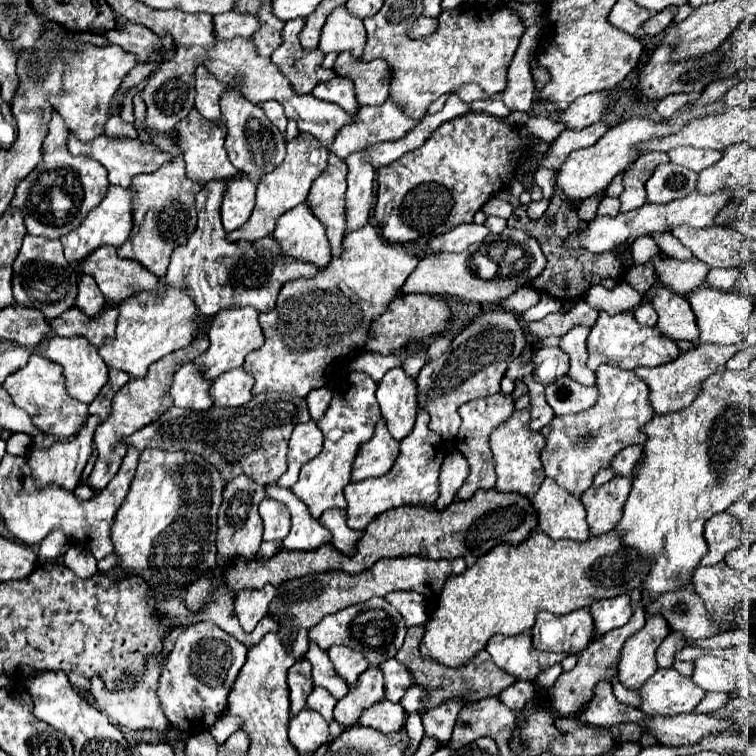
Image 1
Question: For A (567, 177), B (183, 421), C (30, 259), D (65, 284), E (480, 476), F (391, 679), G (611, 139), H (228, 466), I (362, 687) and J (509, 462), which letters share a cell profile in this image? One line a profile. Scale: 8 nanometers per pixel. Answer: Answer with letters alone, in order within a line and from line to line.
A G
B H
C D
E
F
I
J

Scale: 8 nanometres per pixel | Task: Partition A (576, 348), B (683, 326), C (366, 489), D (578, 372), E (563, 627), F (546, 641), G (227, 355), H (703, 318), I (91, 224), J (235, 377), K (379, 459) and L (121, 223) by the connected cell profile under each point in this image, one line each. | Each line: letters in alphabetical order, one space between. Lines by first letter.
A D
B
C
E F
G
H
I L
J
K

